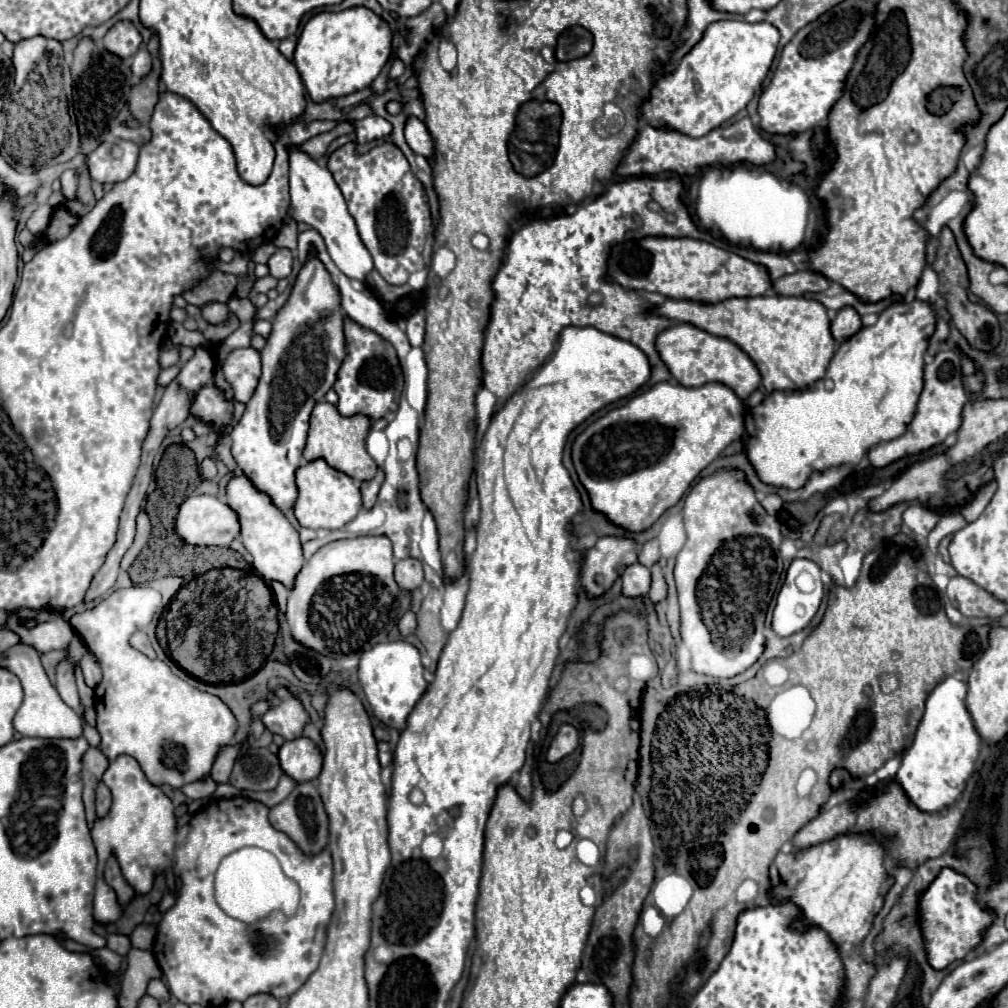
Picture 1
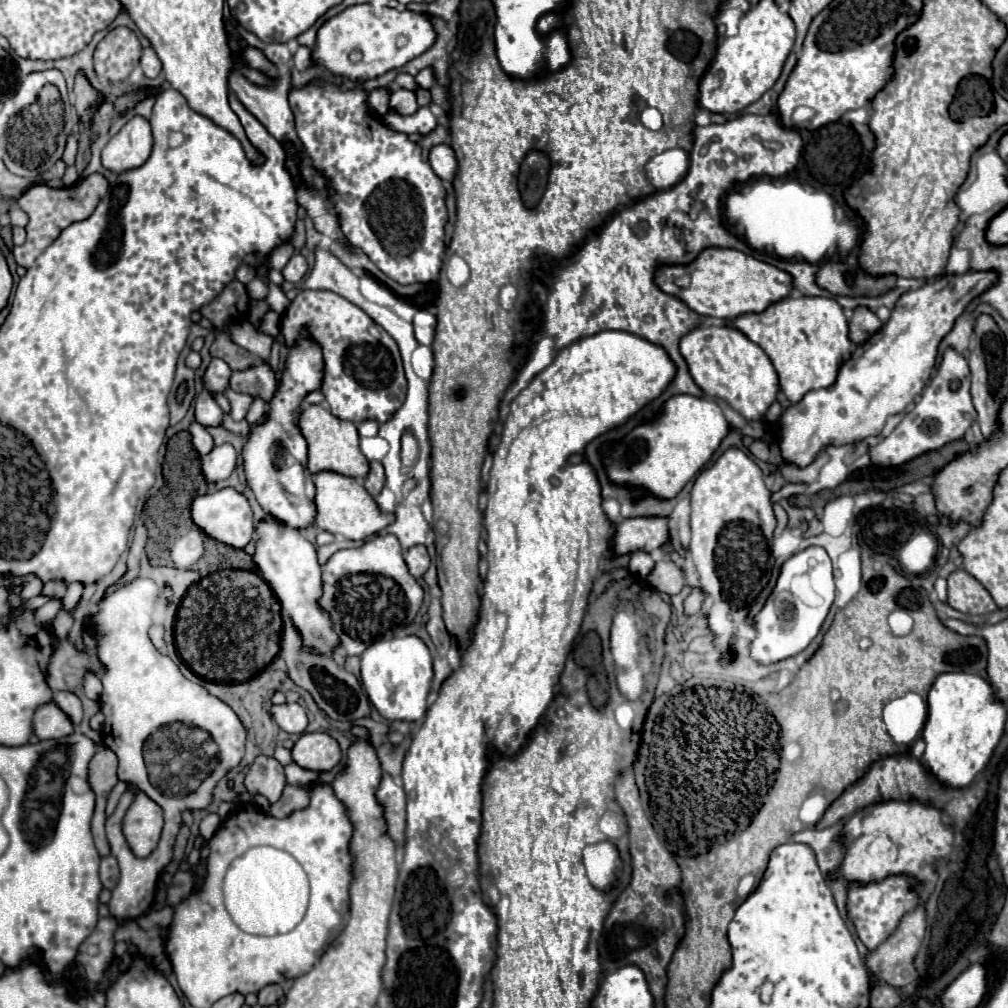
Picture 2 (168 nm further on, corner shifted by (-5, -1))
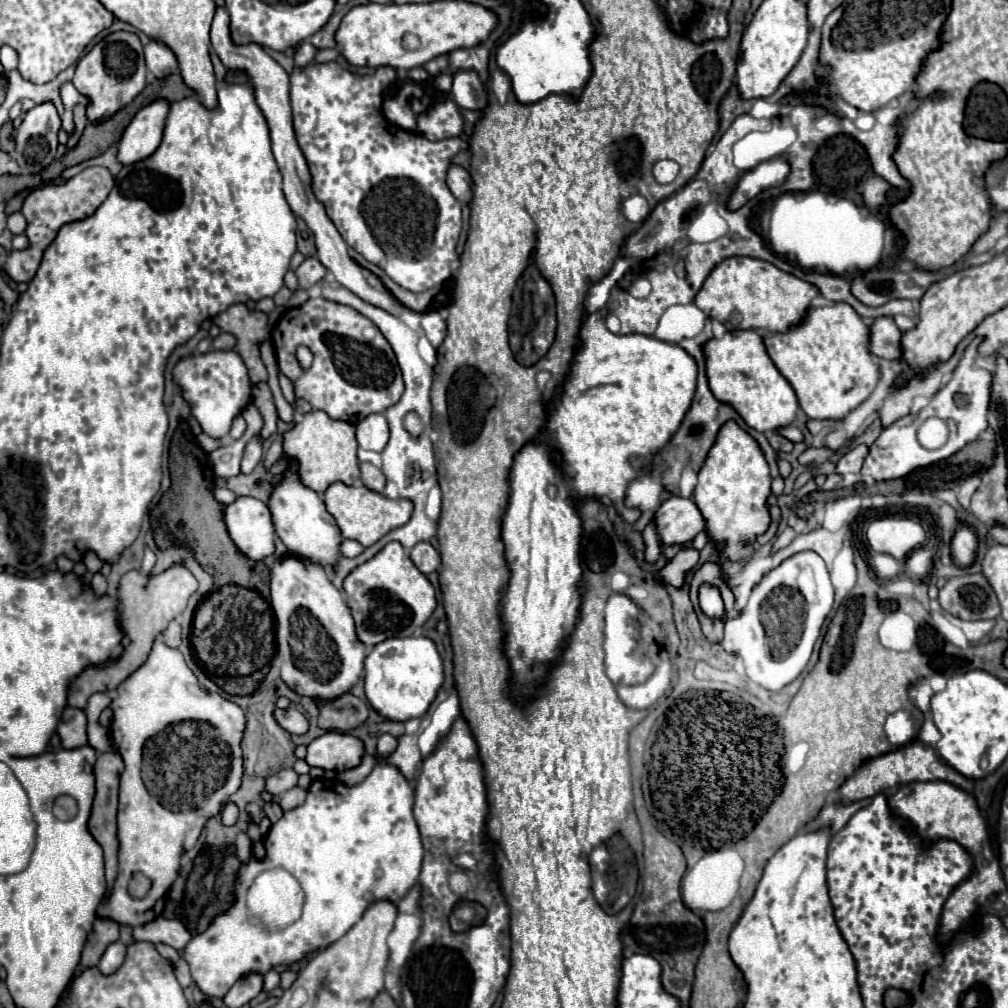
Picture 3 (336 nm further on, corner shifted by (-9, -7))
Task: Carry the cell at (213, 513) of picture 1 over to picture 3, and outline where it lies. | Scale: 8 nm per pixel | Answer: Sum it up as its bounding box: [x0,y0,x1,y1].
[224,497,274,561]

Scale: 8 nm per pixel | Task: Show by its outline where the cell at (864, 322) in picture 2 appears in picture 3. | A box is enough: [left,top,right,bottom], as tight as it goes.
[870,317,902,361]

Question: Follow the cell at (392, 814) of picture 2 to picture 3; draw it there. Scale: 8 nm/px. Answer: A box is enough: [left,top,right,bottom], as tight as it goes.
[184,763,422,997]

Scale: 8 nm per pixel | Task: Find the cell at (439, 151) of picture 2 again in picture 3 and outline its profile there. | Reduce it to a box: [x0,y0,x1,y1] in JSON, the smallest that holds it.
[448,165,472,203]

